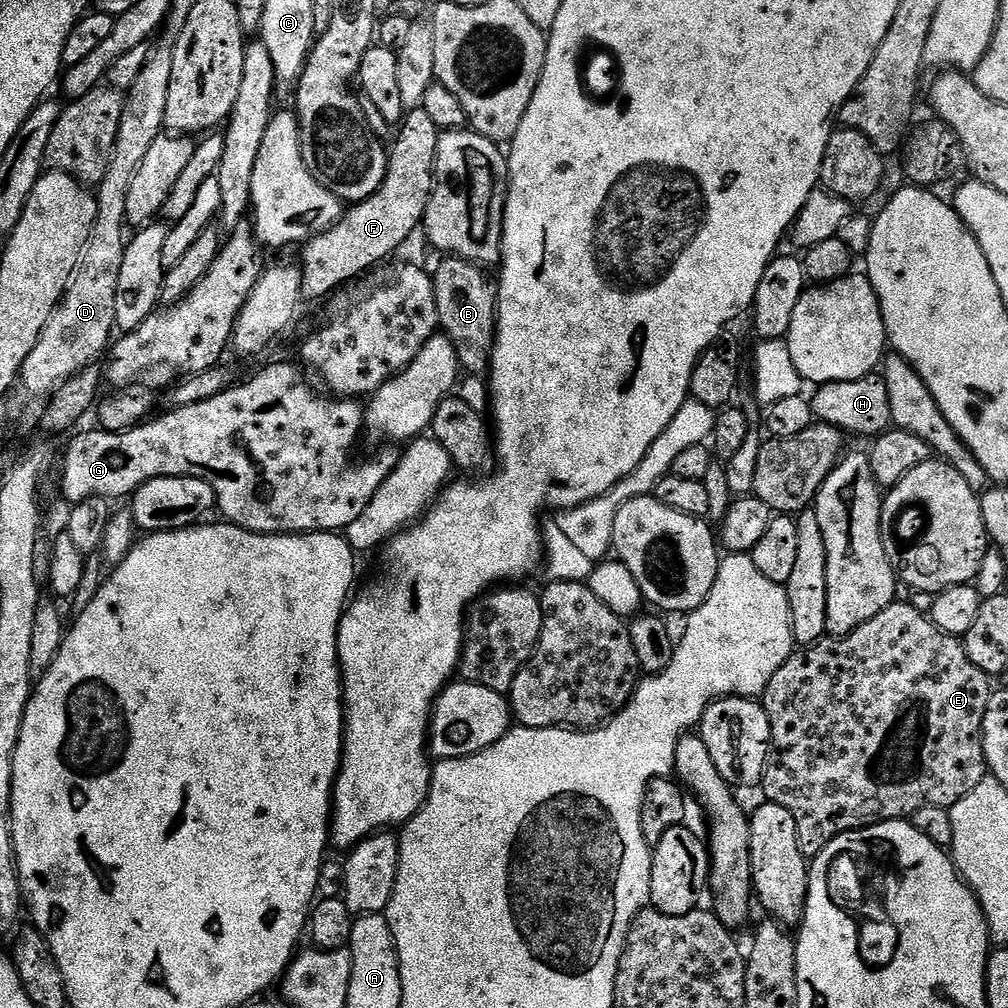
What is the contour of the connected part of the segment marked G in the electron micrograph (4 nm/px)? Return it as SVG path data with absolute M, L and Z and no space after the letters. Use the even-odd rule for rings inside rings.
M272 364L269 368L261 370L257 376L249 378L245 384L237 383L228 388L225 392L220 392L214 398L206 402L194 402L194 406L182 406L173 412L164 412L160 417L141 422L134 428L127 428L125 432L106 432L95 430L96 432L84 432L81 436L76 436L68 444L68 449L64 452L64 469L60 472L60 492L68 499L69 505L77 504L85 500L87 496L102 496L109 502L115 502L123 498L131 497L132 493L140 489L140 485L150 482L154 478L163 476L193 476L202 478L214 490L216 495L216 508L221 512L223 519L229 524L236 524L240 528L249 528L252 532L263 532L265 534L299 534L301 532L339 532L343 533L370 506L370 498L382 486L388 475L395 470L397 462L400 460L400 452L395 447L388 446L385 452L380 452L376 460L364 460L361 464L348 464L348 455L352 452L352 447L356 444L356 439L362 436L364 428L365 405L356 398L333 398L323 391L315 392L310 385L304 381L305 373L299 367L295 368L292 364Z

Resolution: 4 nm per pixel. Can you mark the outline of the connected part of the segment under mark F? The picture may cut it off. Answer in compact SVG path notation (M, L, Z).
M422 106L405 111L403 121L390 144L388 173L384 185L370 198L353 203L349 207L352 209L349 212L347 209L332 227L303 245L301 252L304 253L300 256L298 267L304 287L303 295L307 299L309 296L312 300L320 300L323 296L330 295L335 288L350 283L355 276L370 271L375 264L380 264L387 256L394 255L411 238L412 231L415 228L417 231L423 225L424 215L432 197L432 187L436 184L436 147L441 131L441 128L434 126L430 114L426 114Z

